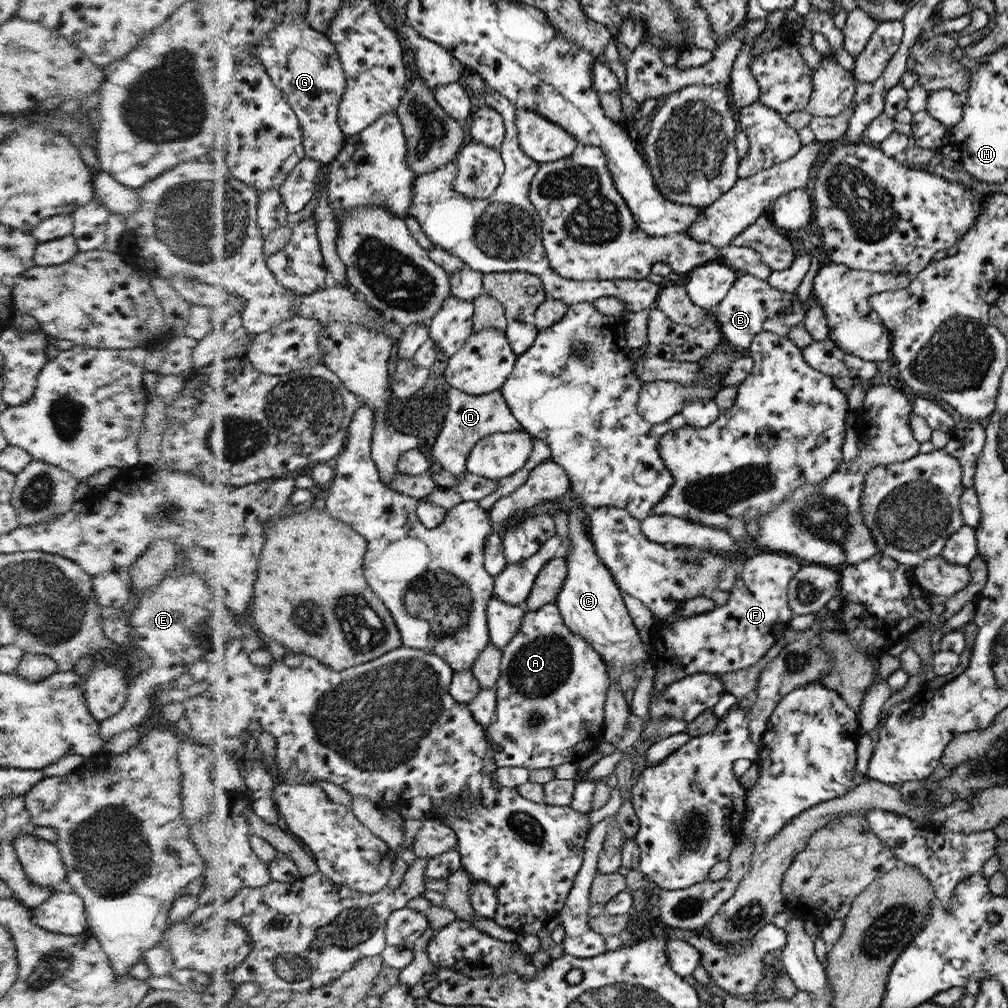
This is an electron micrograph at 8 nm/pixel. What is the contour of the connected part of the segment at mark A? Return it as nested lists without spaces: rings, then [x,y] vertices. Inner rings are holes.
[[[552,603],[542,606],[542,609],[536,611],[527,611],[519,633],[508,645],[502,648],[501,678],[498,679],[495,689],[497,697],[495,718],[489,727],[485,729],[486,734],[490,734],[489,745],[494,746],[493,757],[499,767],[522,766],[536,770],[536,768],[555,767],[559,764],[566,764],[566,762],[577,762],[586,758],[590,753],[596,752],[598,744],[604,741],[605,702],[608,700],[610,687],[606,662],[601,657],[601,653],[594,650],[593,645],[583,635],[572,629],[569,624],[565,623],[560,608],[555,603]]]

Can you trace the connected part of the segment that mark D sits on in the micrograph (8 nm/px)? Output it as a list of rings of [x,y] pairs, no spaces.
[[[453,388],[447,392],[445,401],[450,405],[446,428],[441,432],[441,436],[430,453],[441,470],[450,471],[453,475],[464,474],[469,470],[470,453],[473,452],[473,445],[477,445],[481,438],[494,433],[511,433],[523,428],[506,405],[500,389],[478,396]]]

